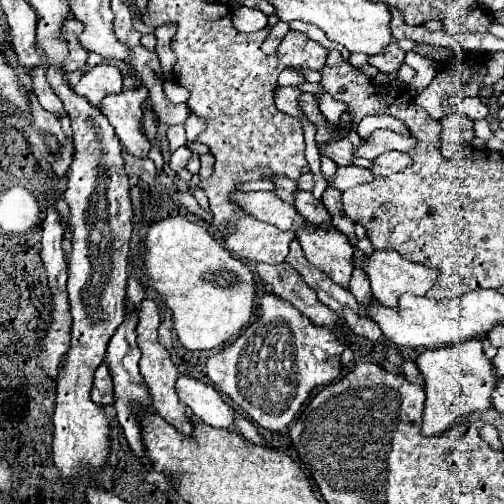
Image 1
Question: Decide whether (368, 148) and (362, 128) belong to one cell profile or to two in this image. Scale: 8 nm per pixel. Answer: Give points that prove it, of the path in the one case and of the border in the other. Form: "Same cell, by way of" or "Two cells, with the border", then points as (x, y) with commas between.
Two cells, with the border (361, 139), (367, 138), (376, 130), (392, 130), (402, 136), (410, 135)

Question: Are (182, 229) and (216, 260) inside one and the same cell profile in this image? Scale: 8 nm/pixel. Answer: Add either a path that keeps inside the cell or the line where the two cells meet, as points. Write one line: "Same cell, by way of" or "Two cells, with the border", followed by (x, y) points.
Same cell, by way of (197, 243)

